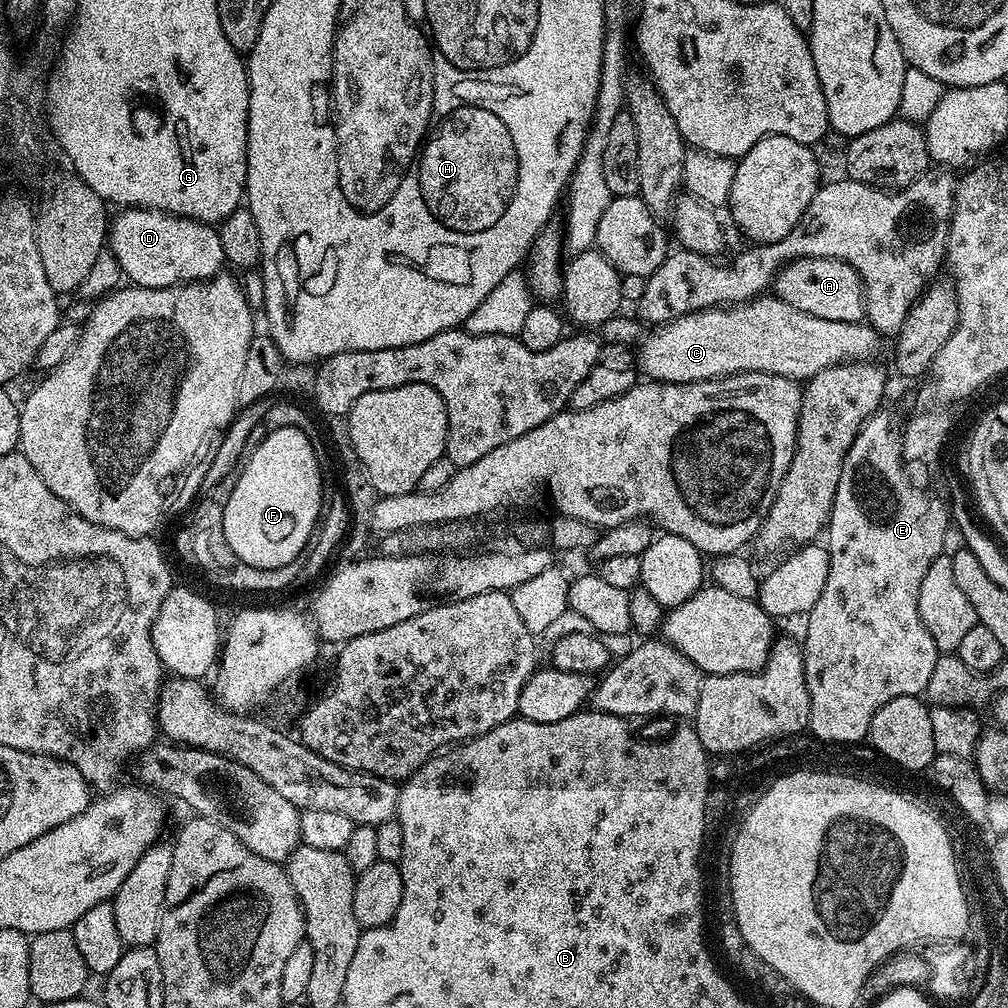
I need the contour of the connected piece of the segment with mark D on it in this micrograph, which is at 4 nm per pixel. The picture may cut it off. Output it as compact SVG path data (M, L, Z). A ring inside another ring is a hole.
M124 208L123 210L117 211L114 219L110 224L110 231L108 233L107 243L110 245L110 250L114 254L114 258L118 258L118 266L120 267L121 273L125 277L128 276L133 285L137 288L165 288L166 286L174 286L175 284L187 284L194 280L209 280L212 276L221 275L222 269L225 267L226 261L222 254L222 242L220 241L219 231L213 225L203 224L197 220L191 220L185 216L172 216L169 212L159 212L157 208Z

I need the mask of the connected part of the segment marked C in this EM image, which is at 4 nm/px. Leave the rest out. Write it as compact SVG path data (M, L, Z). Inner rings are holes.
M764 294L755 300L750 300L742 304L732 307L721 306L719 308L705 308L703 312L691 312L685 316L677 316L662 324L653 327L640 340L638 344L638 368L641 373L644 372L649 381L659 382L661 384L689 384L695 380L715 380L721 376L735 376L738 372L765 372L766 374L778 374L782 378L790 378L797 382L806 382L814 374L818 374L818 370L826 370L835 364L846 364L849 362L868 362L880 352L880 343L882 337L879 332L872 329L871 324L861 322L859 324L851 324L850 322L830 322L830 318L814 318L814 314L802 314L802 310L794 310L794 306L790 306L786 302L779 300L774 294Z

